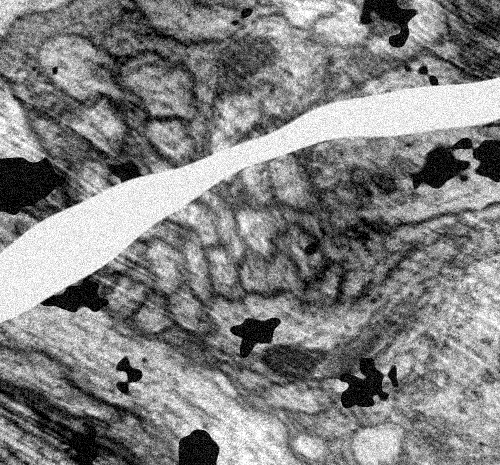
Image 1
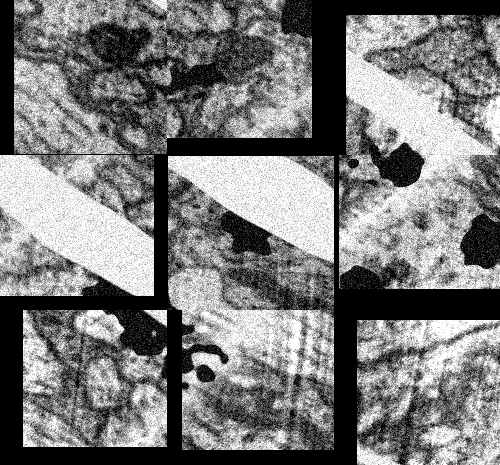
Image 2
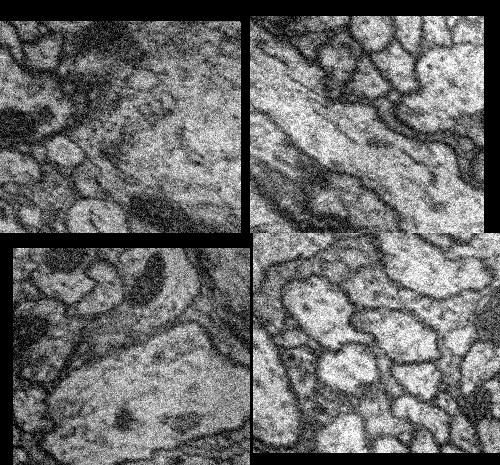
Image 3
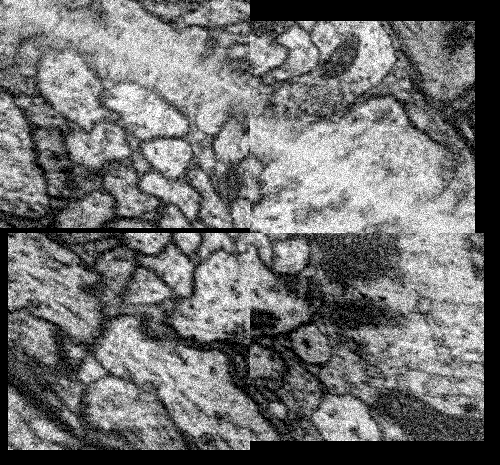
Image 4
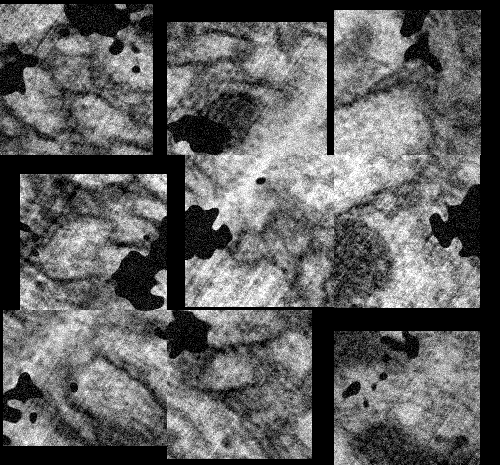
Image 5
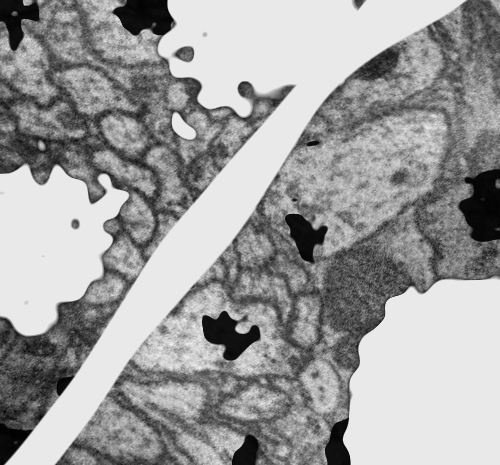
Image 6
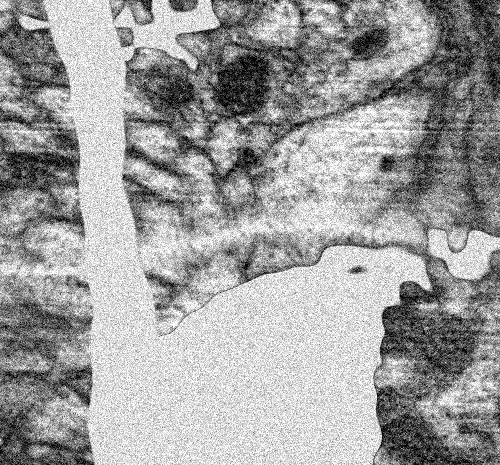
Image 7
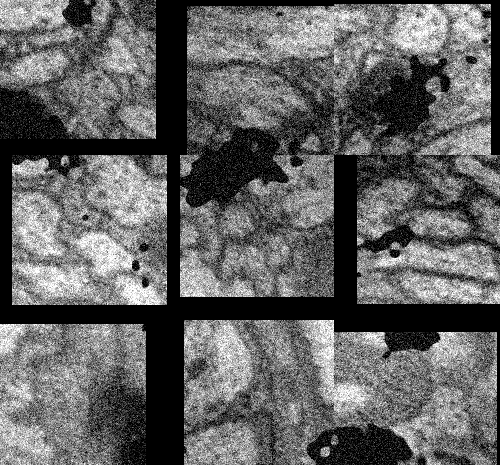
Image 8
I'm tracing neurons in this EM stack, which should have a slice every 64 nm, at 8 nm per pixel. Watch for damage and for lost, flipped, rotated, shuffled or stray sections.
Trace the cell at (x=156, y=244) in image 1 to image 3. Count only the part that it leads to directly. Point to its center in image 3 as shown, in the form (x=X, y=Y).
(x=371, y=24)

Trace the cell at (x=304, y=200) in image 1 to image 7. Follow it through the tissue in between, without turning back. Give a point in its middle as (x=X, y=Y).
(x=260, y=137)

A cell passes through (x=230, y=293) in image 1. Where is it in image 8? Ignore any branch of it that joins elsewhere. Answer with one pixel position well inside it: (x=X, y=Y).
(x=185, y=233)

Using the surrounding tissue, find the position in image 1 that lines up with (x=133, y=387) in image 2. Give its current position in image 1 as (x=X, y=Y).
(x=140, y=247)

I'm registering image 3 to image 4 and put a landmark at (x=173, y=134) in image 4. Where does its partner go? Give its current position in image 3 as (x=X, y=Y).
(x=416, y=355)

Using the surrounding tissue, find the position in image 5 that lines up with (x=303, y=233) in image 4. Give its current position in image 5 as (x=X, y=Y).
(x=333, y=242)

